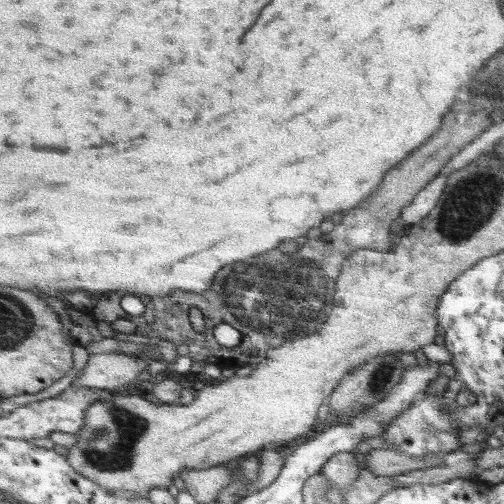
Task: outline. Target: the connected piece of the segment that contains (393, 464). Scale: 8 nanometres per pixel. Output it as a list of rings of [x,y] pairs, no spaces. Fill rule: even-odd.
[[[372,449],[361,456],[361,464],[375,475],[394,476],[410,471],[438,467],[444,464],[443,456],[428,458],[410,458],[406,454],[390,450]]]

